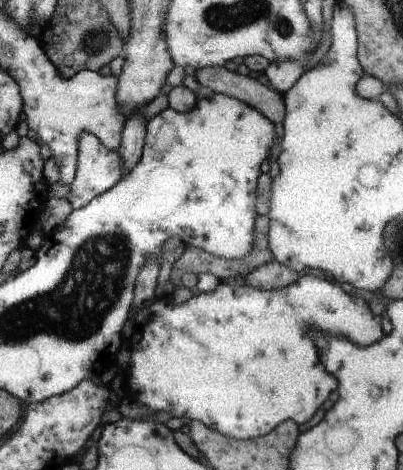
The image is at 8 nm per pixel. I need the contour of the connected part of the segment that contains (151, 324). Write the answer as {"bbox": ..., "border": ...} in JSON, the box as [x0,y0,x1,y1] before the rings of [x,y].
{"bbox":[124,276,385,440],"border":[[[303,276],[295,284],[291,284],[287,288],[273,290],[273,292],[255,290],[255,288],[245,286],[245,292],[237,294],[229,284],[219,283],[213,292],[193,295],[187,302],[181,304],[165,304],[163,300],[155,300],[155,302],[151,302],[151,306],[140,308],[139,312],[135,314],[133,332],[127,341],[126,347],[131,351],[129,367],[124,371],[124,377],[126,377],[128,383],[127,397],[143,404],[145,408],[149,408],[153,412],[163,411],[169,413],[172,417],[183,418],[183,416],[187,416],[189,420],[201,420],[201,422],[205,422],[205,426],[213,426],[213,430],[217,430],[225,436],[237,438],[237,440],[249,440],[255,438],[255,436],[265,436],[265,434],[269,434],[269,430],[273,430],[277,424],[281,424],[285,420],[305,424],[323,406],[327,396],[339,388],[335,376],[331,376],[323,368],[323,364],[319,360],[319,354],[317,354],[317,348],[311,342],[311,338],[307,336],[307,340],[305,340],[305,324],[307,324],[307,328],[319,328],[319,330],[323,328],[325,332],[331,332],[331,334],[335,334],[335,332],[343,334],[351,342],[357,342],[357,346],[367,348],[367,346],[379,342],[381,337],[385,336],[382,332],[381,317],[371,312],[368,303],[363,298],[349,296],[341,290],[340,286],[335,286],[335,284],[331,284],[327,280],[321,280],[321,278],[311,278],[311,276]]]}

